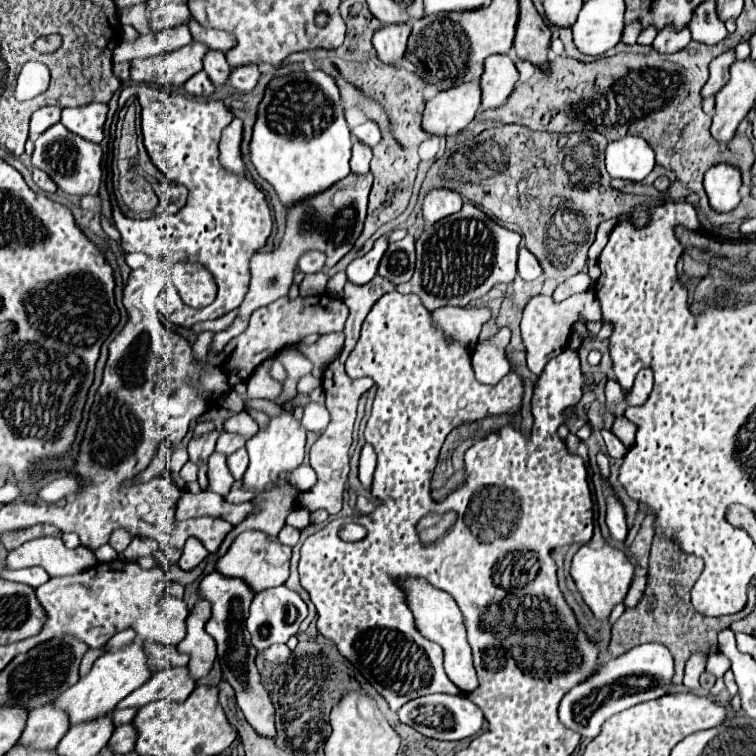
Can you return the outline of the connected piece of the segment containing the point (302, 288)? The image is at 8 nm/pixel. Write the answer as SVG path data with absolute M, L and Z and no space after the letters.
M315 273L305 275L301 285L299 285L299 297L309 297L309 295L321 295L325 291L325 283L327 283L327 275L325 273Z

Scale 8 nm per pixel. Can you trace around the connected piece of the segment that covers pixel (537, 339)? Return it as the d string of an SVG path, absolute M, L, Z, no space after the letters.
M594 290L575 294L575 297L569 297L561 303L553 303L551 297L537 295L525 305L523 319L521 319L521 337L523 337L523 343L527 347L527 367L535 375L541 375L547 361L557 357L567 347L571 327L577 321L585 321L585 323L601 321L601 307L599 307Z

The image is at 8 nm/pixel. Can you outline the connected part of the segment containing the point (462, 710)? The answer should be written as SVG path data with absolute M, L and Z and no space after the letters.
M425 695L425 697L413 699L399 709L399 719L401 719L401 723L413 727L415 731L423 733L425 737L441 739L441 741L459 741L459 739L473 737L485 721L481 709L475 703L471 703L465 695L457 695L457 697L453 697L453 695Z

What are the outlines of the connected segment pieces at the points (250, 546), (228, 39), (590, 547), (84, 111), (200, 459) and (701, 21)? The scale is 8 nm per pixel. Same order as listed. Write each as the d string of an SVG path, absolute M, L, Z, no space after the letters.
M245 531L241 533L231 549L219 557L217 561L217 571L225 577L239 577L243 579L255 593L269 589L269 587L277 587L283 585L289 577L289 559L291 559L291 547L279 543L275 537L269 537L265 533L259 531Z
M191 19L191 23L189 23L189 31L191 31L193 41L199 41L199 43L209 45L213 51L227 53L229 49L233 49L237 45L235 37L229 35L227 31L221 31L221 29L205 29L199 23L195 23L195 19Z
M595 531L593 539L589 543L585 543L575 555L573 555L573 563L571 563L571 577L579 589L579 593L583 595L585 603L589 605L589 609L593 611L593 615L601 621L605 621L611 613L611 609L625 599L627 589L631 585L633 579L633 563L629 561L629 557L621 551L615 549L611 545L605 543L605 539L601 537L601 531Z
M89 103L85 107L75 109L63 109L61 123L75 135L91 141L101 143L103 141L103 125L107 119L107 105L103 103Z
M211 431L199 439L191 439L187 449L189 449L189 459L197 463L199 467L199 485L201 491L207 491L207 459L215 451L215 441L217 441L217 431Z
M705 1L701 3L701 7L697 7L689 23L689 31L693 35L693 41L705 43L705 45L715 45L727 37L725 23L717 19L715 1Z

